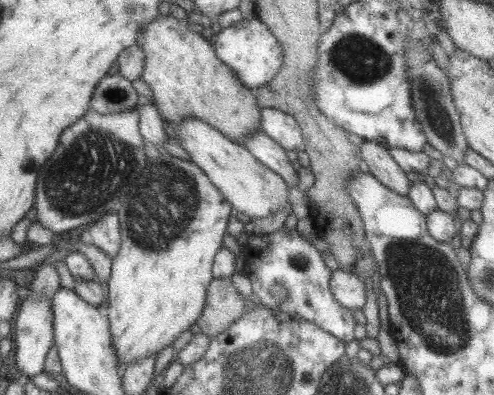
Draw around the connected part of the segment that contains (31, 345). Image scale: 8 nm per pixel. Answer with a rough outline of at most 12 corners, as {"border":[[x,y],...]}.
{"border":[[33,297],[17,316],[16,364],[29,379],[55,345],[53,301]]}

